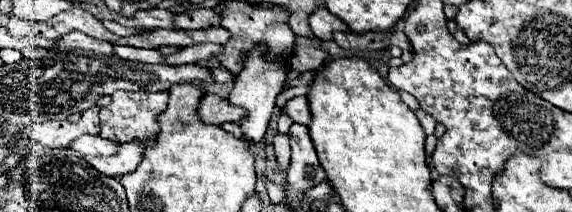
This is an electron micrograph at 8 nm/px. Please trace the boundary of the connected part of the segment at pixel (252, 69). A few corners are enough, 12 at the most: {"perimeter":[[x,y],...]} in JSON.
{"perimeter":[[254,48],[236,76],[230,102],[248,110],[250,142],[266,134],[290,68]]}

